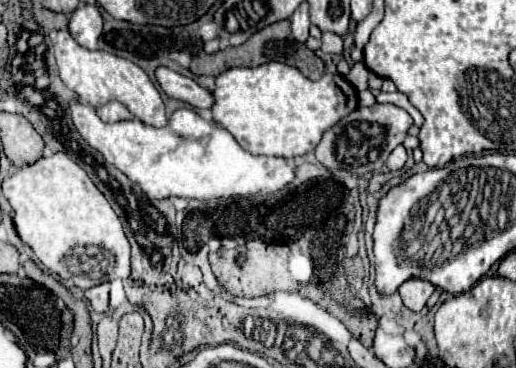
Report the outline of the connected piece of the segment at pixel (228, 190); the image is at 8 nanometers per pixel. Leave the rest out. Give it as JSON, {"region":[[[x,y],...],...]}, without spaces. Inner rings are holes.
{"region":[[[74,97],[70,101],[70,111],[72,111],[70,117],[72,117],[74,129],[80,133],[80,137],[90,147],[100,151],[108,163],[116,165],[130,181],[138,183],[150,199],[166,199],[170,195],[200,199],[200,201],[208,201],[208,199],[216,199],[216,197],[226,199],[232,195],[250,197],[256,193],[274,193],[294,179],[294,171],[290,165],[284,163],[284,159],[264,157],[264,155],[254,157],[252,153],[244,151],[224,127],[214,123],[210,110],[196,112],[192,109],[178,109],[172,113],[168,125],[162,129],[144,125],[140,119],[102,123],[100,117],[96,115],[96,109],[82,103],[78,97]]]}

